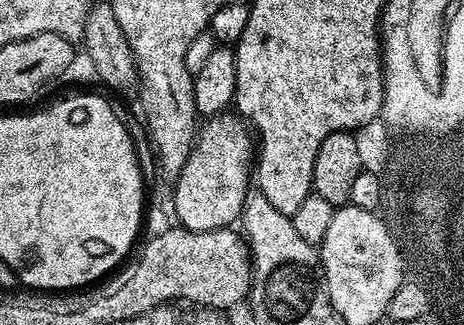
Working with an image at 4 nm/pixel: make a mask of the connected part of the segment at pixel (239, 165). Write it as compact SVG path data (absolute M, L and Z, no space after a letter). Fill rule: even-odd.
M235 114L212 116L204 124L207 125L204 128L202 125L198 129L195 142L191 145L189 158L185 162L180 176L173 183L175 219L182 227L191 232L231 228L234 225L234 220L236 223L242 217L243 207L253 184L253 136L248 125Z

